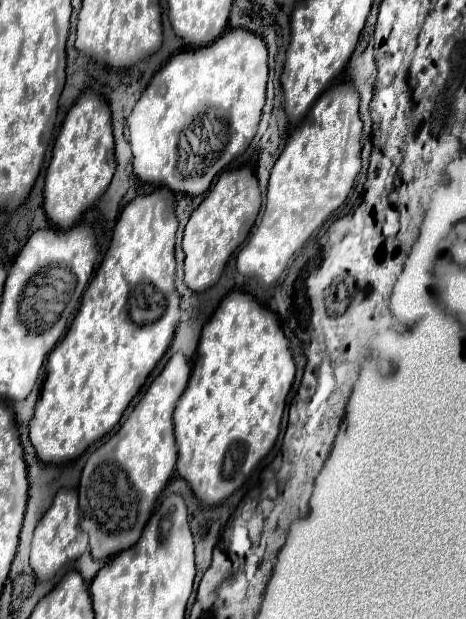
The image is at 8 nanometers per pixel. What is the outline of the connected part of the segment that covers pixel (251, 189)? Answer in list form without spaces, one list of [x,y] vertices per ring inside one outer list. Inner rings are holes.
[[[249,168],[227,170],[219,176],[215,186],[209,190],[205,200],[191,214],[185,226],[183,236],[185,284],[193,292],[203,292],[219,280],[229,256],[247,238],[251,226],[255,224],[259,208],[261,208],[261,192],[253,170]]]

